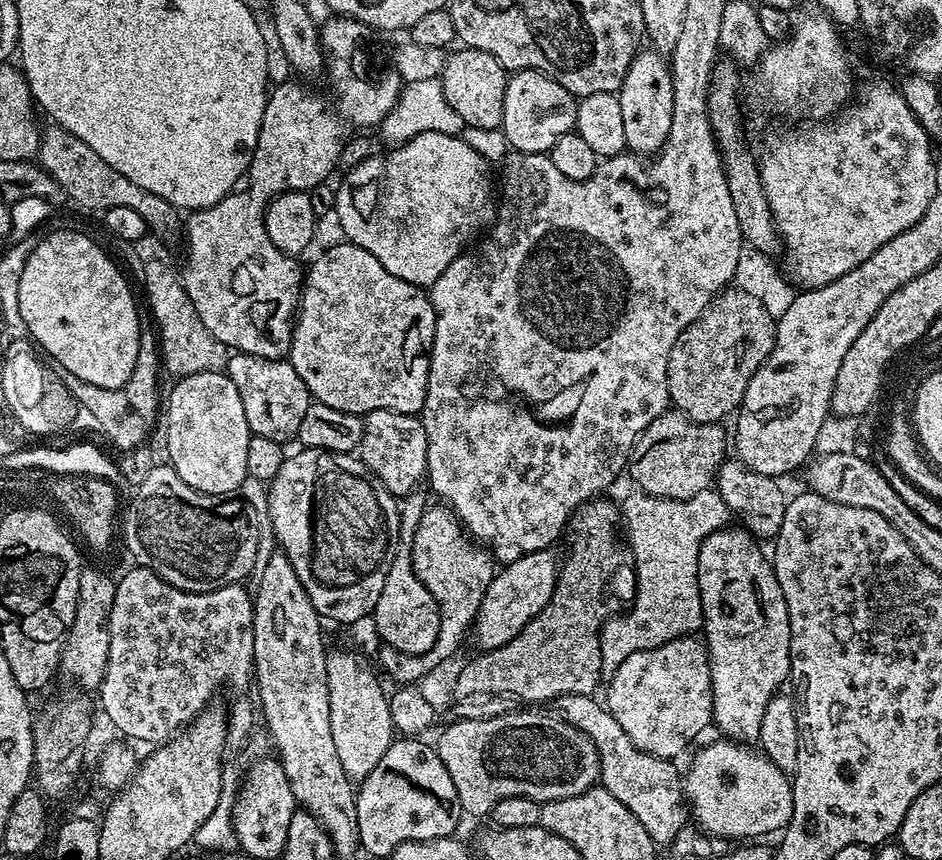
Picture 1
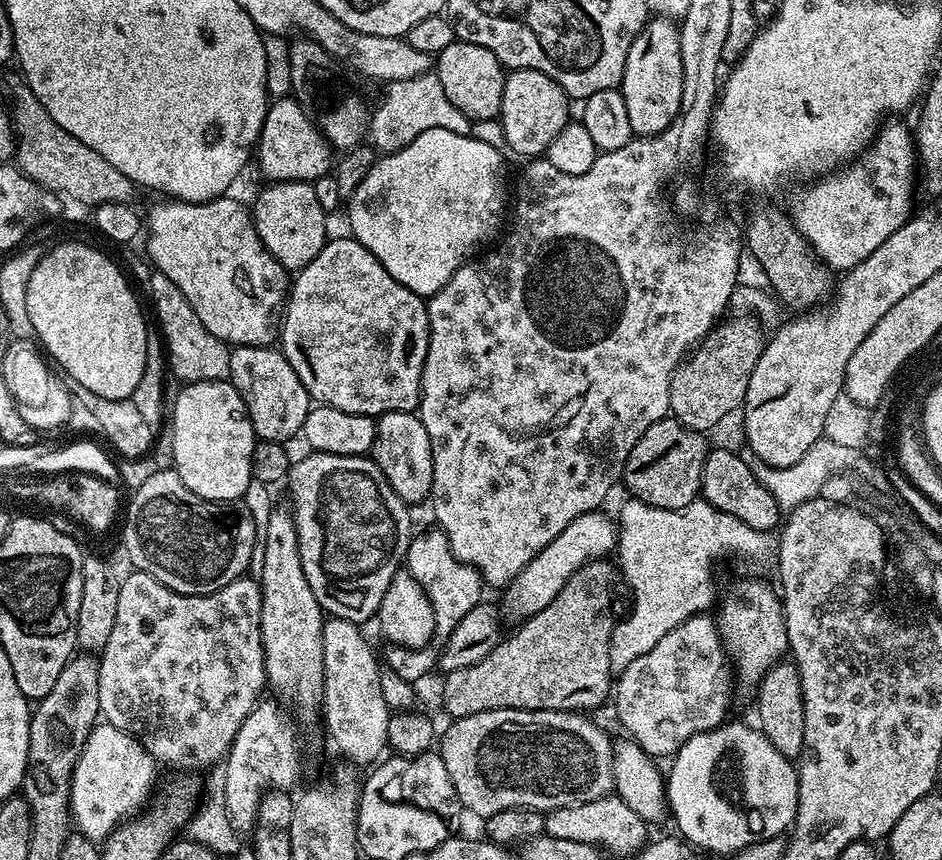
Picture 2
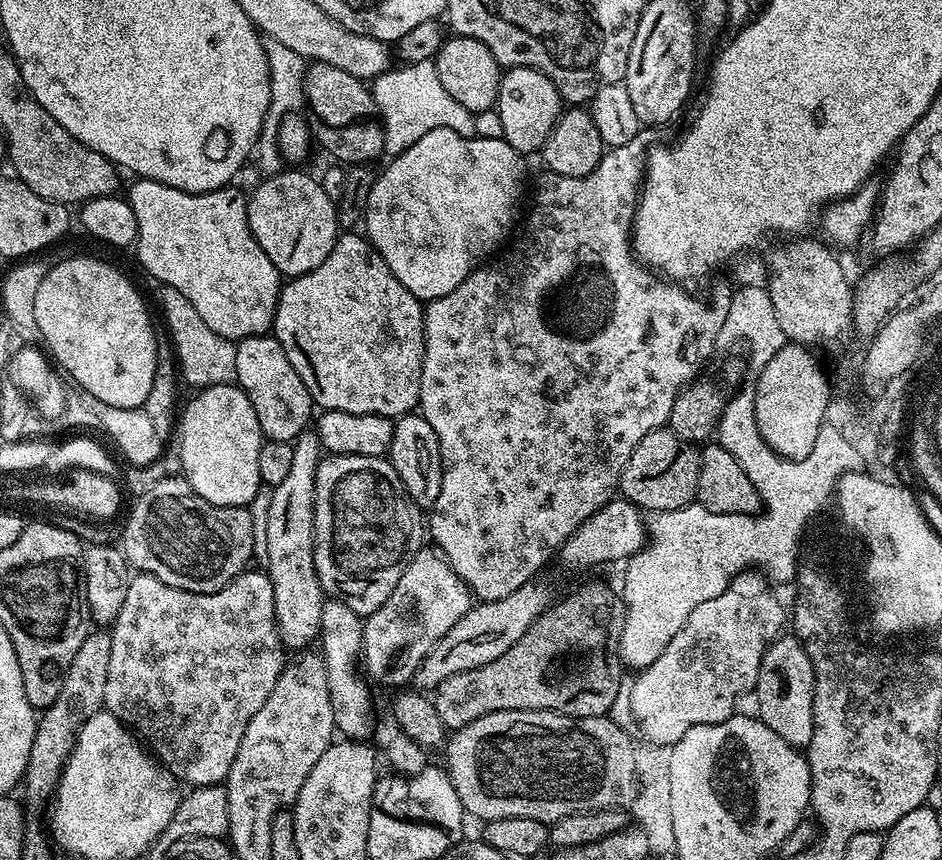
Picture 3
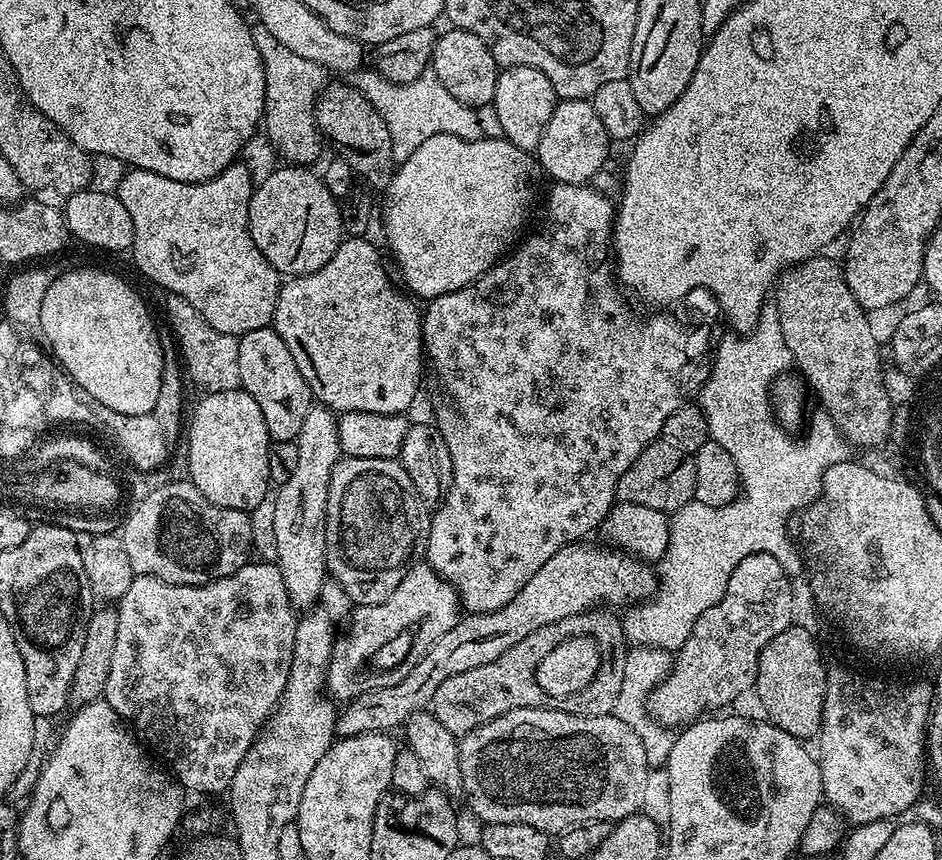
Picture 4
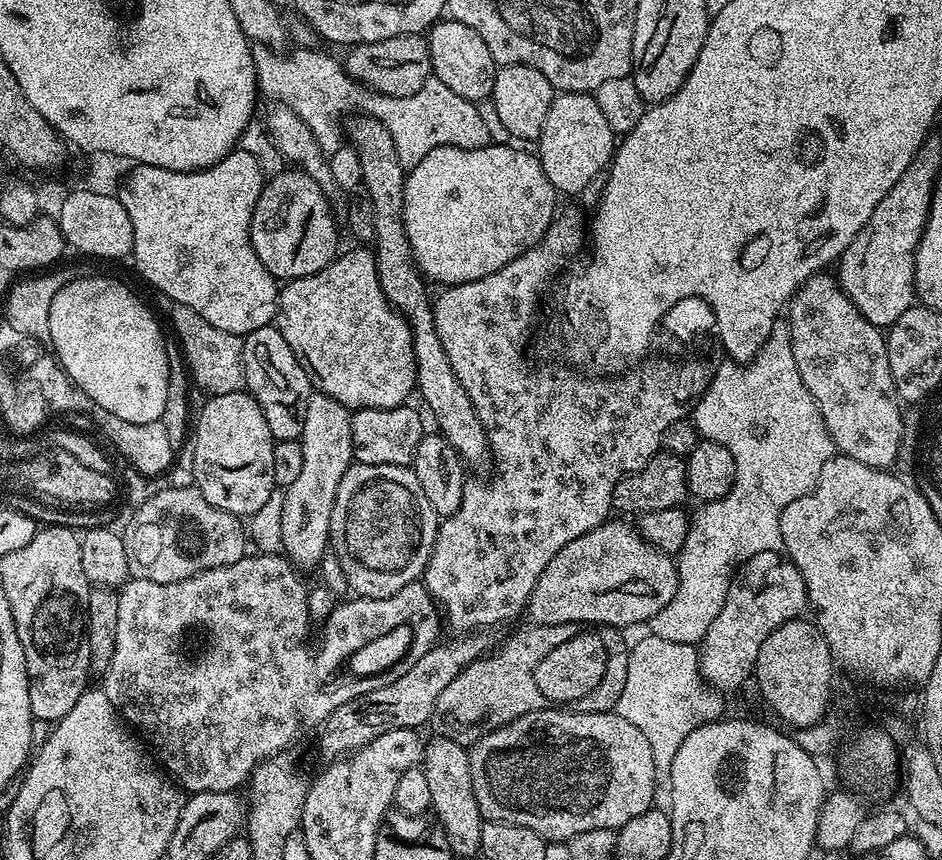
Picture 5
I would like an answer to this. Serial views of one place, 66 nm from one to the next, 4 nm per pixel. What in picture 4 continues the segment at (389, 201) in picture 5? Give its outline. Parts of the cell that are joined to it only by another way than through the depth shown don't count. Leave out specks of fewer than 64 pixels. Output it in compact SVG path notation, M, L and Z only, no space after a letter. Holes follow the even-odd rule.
M329 83L324 91L321 92L320 99L316 102L316 126L319 135L323 137L325 141L333 140L338 147L345 148L345 150L340 149L343 150L342 155L344 159L350 162L350 166L356 171L357 177L359 177L361 181L364 181L364 183L368 184L373 190L387 189L388 183L392 180L392 174L398 167L398 162L392 153L390 130L386 126L382 114L378 114L378 110L375 106L371 104L356 87L351 83Z

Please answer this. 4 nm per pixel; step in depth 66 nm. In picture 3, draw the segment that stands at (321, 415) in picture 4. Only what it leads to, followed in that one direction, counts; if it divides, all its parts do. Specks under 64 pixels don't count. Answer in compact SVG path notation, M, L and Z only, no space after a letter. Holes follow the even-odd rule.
M305 430L292 444L294 463L290 465L290 474L272 489L270 498L270 514L266 518L266 571L274 586L274 610L276 611L276 629L280 632L280 642L288 650L304 650L308 644L320 634L320 619L325 594L318 582L318 574L314 566L314 482L316 468L322 459L320 441L315 431Z

